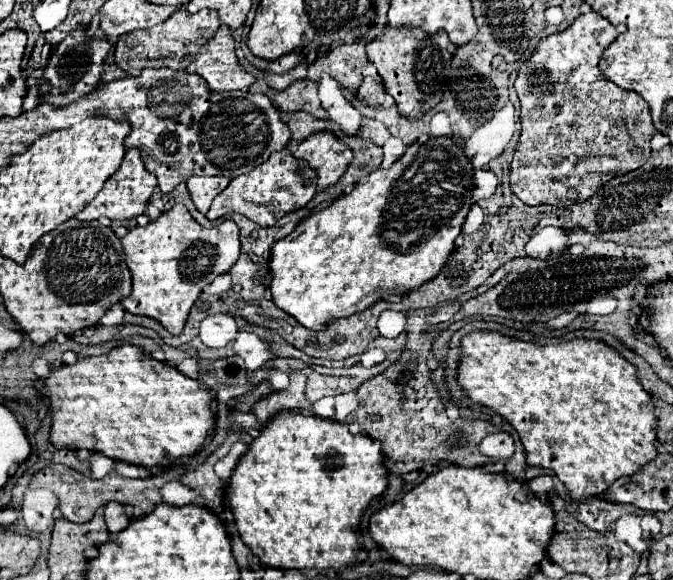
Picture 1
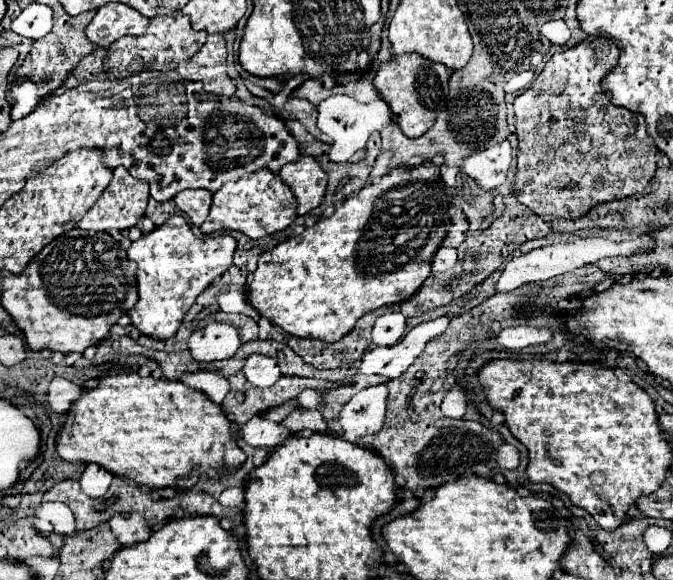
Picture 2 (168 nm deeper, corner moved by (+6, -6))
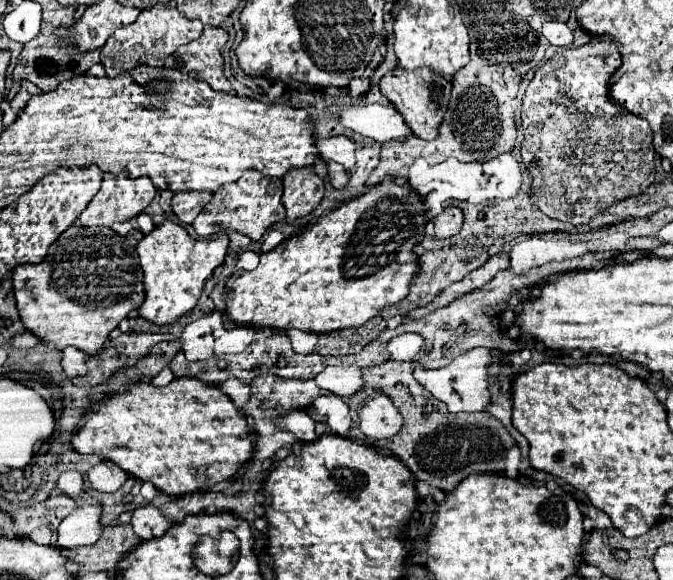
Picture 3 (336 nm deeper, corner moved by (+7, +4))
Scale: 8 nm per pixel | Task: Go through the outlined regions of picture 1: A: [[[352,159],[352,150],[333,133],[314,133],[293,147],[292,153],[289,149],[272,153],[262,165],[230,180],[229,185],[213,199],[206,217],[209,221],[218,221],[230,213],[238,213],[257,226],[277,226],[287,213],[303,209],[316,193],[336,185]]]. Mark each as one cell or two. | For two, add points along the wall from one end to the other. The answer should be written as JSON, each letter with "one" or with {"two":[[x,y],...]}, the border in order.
{"A":{"two":[[292,152],[295,157],[302,159],[315,173],[317,177],[315,184],[316,192]]}}

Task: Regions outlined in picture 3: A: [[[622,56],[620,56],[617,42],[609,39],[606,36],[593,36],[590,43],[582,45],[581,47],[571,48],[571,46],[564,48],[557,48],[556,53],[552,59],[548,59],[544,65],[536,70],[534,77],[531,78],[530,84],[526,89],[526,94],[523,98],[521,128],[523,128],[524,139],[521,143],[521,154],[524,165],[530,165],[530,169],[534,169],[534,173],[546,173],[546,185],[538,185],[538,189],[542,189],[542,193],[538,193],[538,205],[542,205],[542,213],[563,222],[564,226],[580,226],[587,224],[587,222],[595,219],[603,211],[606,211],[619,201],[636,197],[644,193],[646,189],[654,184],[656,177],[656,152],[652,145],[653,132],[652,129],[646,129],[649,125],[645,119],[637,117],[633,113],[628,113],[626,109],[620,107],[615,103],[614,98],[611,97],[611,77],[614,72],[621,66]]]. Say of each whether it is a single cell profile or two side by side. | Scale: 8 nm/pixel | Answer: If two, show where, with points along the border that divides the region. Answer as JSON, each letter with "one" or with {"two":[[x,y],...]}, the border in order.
{"A":"one"}

